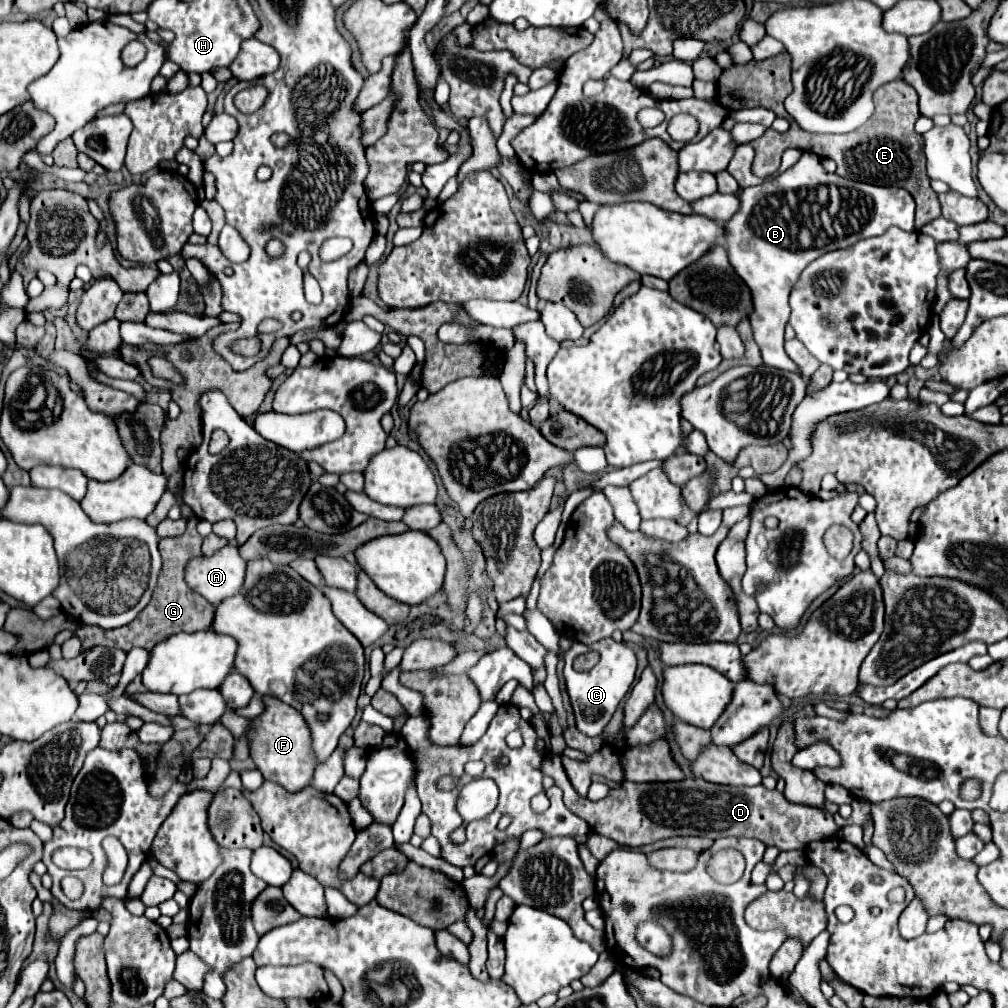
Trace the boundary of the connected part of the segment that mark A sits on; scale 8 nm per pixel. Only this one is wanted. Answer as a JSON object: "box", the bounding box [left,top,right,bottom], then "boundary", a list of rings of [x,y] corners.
{"box":[184,544,246,606],"boundary":[[[226,544],[212,556],[192,558],[184,574],[186,584],[216,606],[242,588],[244,572],[246,562],[240,558],[238,548]]]}

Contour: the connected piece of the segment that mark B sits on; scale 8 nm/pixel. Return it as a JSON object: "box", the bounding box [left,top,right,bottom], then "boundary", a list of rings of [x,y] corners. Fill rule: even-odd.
{"box":[724,152,914,372],"boundary":[[[804,152],[802,158],[778,174],[776,180],[742,188],[736,196],[740,208],[724,224],[724,240],[732,268],[752,292],[754,310],[750,314],[750,326],[754,340],[760,346],[766,366],[798,372],[798,366],[784,352],[784,326],[790,316],[788,294],[800,272],[822,254],[848,248],[870,236],[880,236],[890,226],[912,232],[914,198],[904,188],[874,186],[830,174],[812,152]],[[824,186],[836,186],[842,192],[838,216],[832,216],[828,210],[830,196],[818,196],[818,190]],[[842,210],[846,216],[842,216]]]}

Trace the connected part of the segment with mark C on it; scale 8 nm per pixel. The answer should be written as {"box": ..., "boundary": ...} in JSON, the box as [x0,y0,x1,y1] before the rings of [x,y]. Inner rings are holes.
{"box":[564,638,637,736],"boundary":[[[604,638],[600,642],[594,642],[592,646],[584,646],[580,642],[574,642],[572,648],[564,656],[566,668],[564,668],[564,680],[566,680],[566,692],[570,696],[570,704],[574,708],[574,718],[576,718],[576,728],[586,734],[586,736],[600,736],[604,732],[604,726],[612,718],[618,702],[632,687],[637,669],[637,658],[634,652],[620,644],[614,642],[612,638]],[[598,650],[600,652],[600,662],[590,670],[590,672],[576,672],[572,668],[572,662],[578,654]]]}

